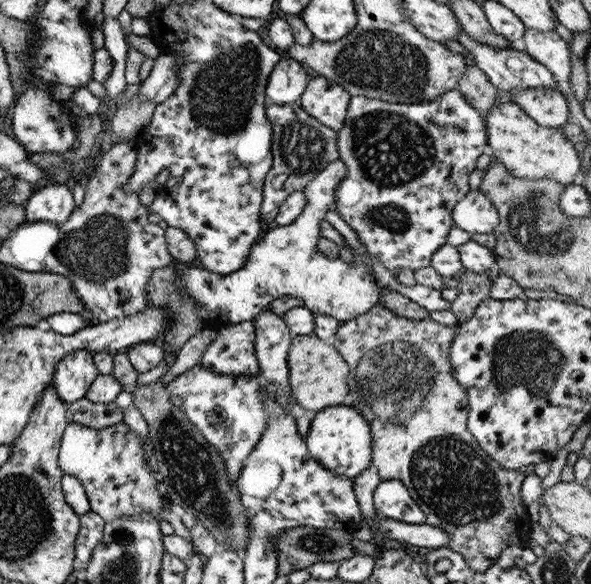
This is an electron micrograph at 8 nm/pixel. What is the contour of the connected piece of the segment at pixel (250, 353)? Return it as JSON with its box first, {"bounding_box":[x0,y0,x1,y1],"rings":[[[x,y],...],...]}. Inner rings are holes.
{"bounding_box":[201,321,259,374],"rings":[[[252,321],[226,324],[202,355],[201,365],[216,374],[259,374],[255,355],[255,325]]]}

